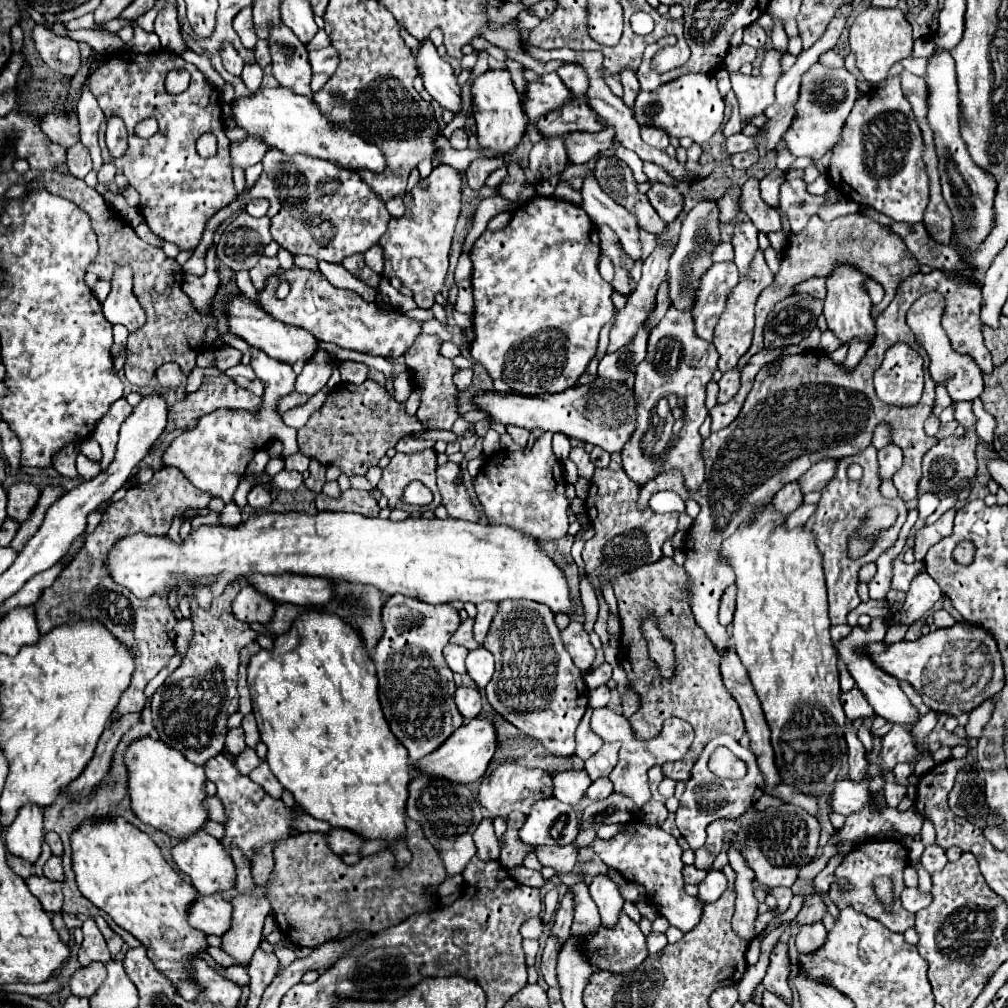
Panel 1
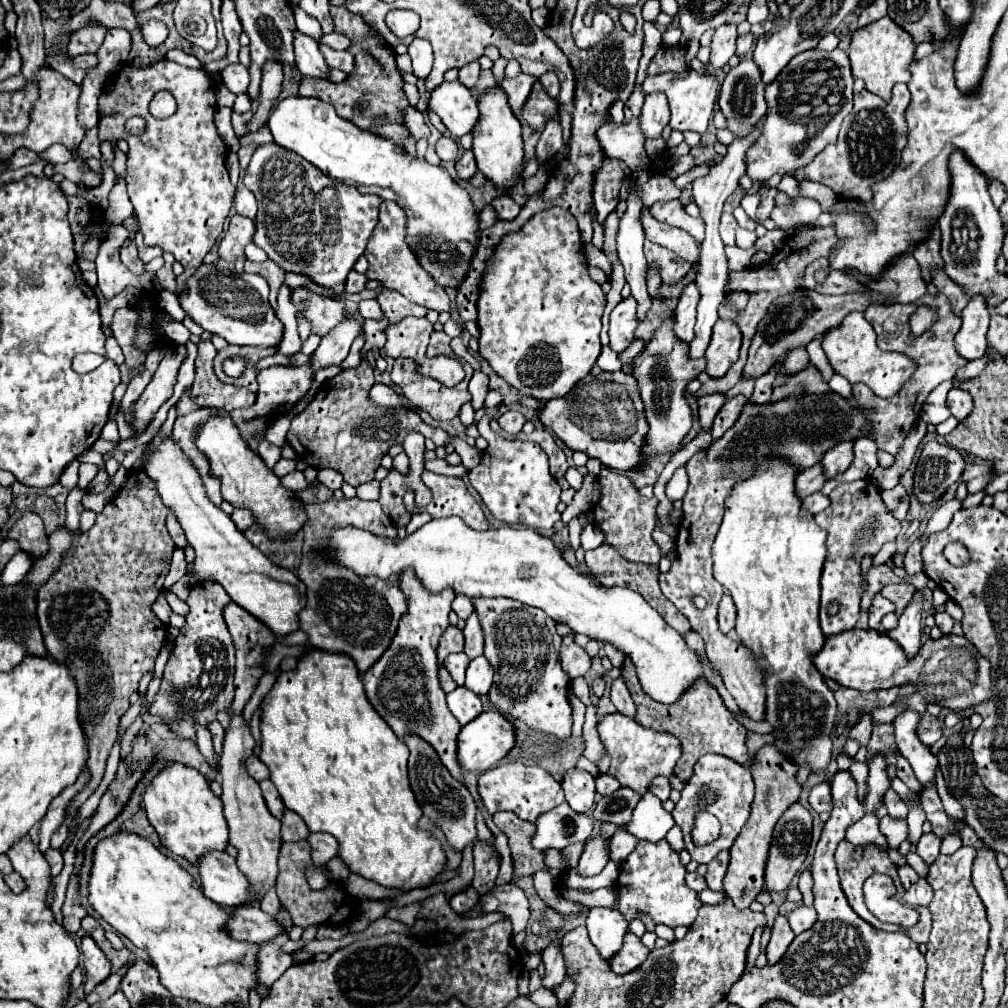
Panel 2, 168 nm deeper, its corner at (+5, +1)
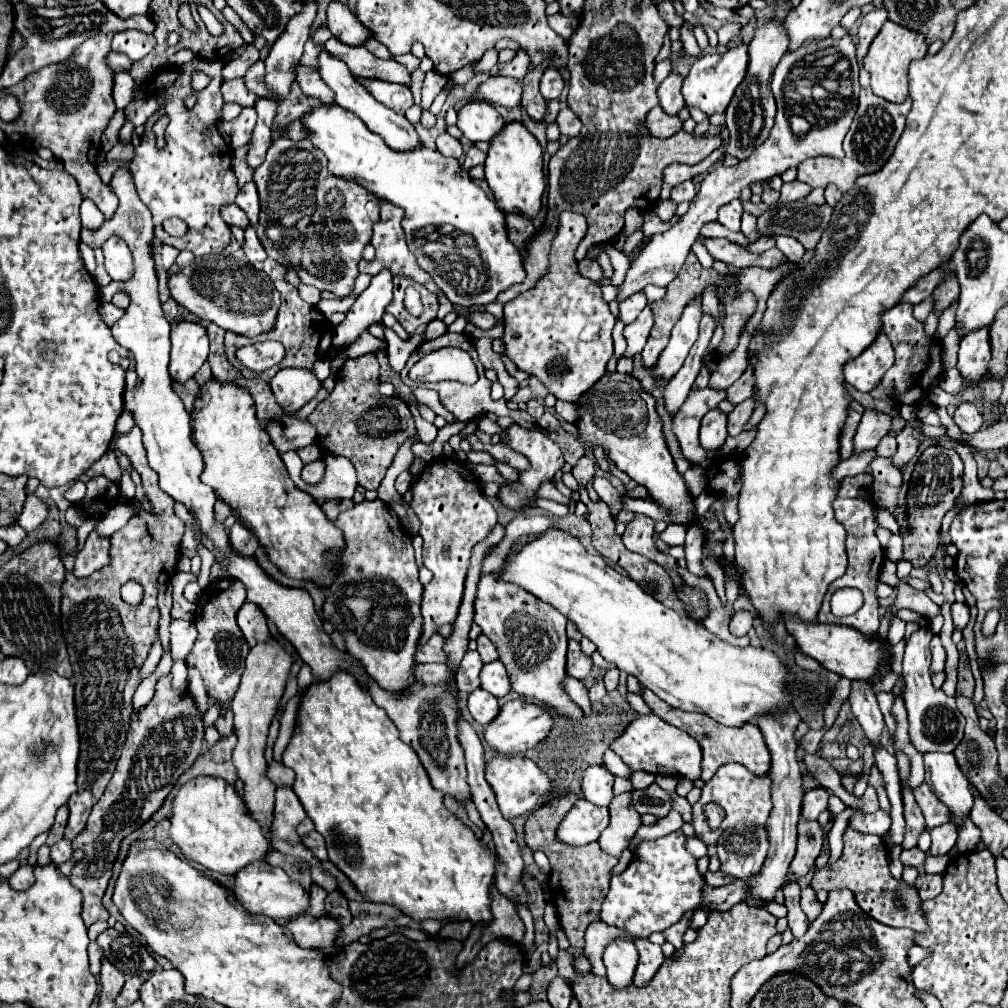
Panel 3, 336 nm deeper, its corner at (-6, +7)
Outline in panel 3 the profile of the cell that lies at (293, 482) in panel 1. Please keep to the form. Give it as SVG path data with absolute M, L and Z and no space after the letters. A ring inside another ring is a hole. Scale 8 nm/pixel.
M319 458L319 460L303 466L301 478L303 478L307 484L319 484L319 482L323 480L323 474L325 474L325 460Z

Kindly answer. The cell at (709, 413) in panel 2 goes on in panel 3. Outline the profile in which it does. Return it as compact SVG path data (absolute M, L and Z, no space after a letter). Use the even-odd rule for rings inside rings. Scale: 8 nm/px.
M719 410L707 412L701 422L701 446L705 450L719 450L727 436L727 418Z

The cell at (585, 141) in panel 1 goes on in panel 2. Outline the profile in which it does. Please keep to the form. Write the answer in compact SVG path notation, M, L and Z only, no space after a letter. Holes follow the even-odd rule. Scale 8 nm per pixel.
M632 120L628 124L604 124L596 132L596 138L606 156L626 160L630 170L648 168L650 160L644 150L644 136L640 134L638 120Z

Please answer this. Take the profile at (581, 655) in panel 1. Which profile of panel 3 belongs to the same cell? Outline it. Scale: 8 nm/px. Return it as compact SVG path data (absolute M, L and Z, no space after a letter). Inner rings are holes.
M569 640L569 650L567 650L567 676L577 678L577 680L585 680L587 674L593 668L593 662L589 656L585 656L579 648L579 642Z

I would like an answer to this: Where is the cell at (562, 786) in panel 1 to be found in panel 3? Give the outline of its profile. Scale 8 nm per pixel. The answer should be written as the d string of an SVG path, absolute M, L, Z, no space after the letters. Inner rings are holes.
M603 766L587 768L583 776L583 796L597 806L607 806L613 798L613 774Z

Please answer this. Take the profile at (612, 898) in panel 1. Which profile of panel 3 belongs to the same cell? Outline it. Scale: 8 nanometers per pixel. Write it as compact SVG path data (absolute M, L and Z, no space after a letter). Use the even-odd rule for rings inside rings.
M613 940L605 952L603 962L607 966L607 980L615 990L623 990L633 984L637 968L637 950L629 940Z

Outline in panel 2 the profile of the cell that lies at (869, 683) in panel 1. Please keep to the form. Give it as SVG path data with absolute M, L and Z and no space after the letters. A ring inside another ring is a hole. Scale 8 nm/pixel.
M904 710L902 714L896 716L896 720L892 724L896 730L898 750L910 762L920 784L926 786L928 782L934 782L934 772L938 766L938 760L918 738L916 728L920 724L920 714L914 710Z

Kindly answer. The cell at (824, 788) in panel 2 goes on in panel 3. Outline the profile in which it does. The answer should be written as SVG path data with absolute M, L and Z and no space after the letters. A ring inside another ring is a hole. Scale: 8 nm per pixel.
M823 788L809 790L807 796L803 796L801 818L803 820L817 820L817 816L827 808L827 798L829 798L829 792Z

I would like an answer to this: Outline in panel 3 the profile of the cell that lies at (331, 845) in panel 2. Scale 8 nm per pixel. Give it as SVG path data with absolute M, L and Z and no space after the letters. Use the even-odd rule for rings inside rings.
M311 832L307 836L301 836L301 842L313 852L313 856L317 856L319 860L327 860L327 850L325 850L325 840L323 836L319 836L319 832Z

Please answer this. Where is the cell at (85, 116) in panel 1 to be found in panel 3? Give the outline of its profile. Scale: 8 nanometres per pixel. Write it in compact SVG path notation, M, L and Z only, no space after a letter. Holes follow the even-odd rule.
M135 30L119 32L113 38L113 50L127 54L131 60L141 60L153 50L153 46L155 46L153 36L143 36L141 32L135 32Z

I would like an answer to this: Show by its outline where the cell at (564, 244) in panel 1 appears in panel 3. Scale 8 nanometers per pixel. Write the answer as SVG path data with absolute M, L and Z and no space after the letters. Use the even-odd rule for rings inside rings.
M563 212L557 236L551 248L551 272L539 280L531 292L517 296L505 304L505 334L507 356L519 370L539 378L559 400L577 404L579 398L607 372L607 362L613 356L613 326L615 316L603 302L601 286L579 276L577 260L573 258L579 240L587 232L587 220L575 212Z

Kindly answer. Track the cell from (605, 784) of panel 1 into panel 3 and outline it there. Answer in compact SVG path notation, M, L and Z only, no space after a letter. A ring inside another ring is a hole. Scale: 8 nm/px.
M633 772L633 776L631 776L631 784L635 788L647 788L653 782L655 782L655 776L653 774L647 774L647 772Z

